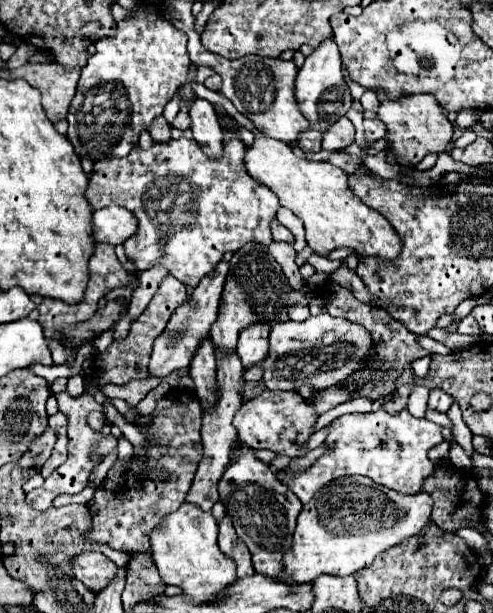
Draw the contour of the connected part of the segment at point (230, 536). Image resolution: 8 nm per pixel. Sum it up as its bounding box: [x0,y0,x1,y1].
[218,516,254,578]

